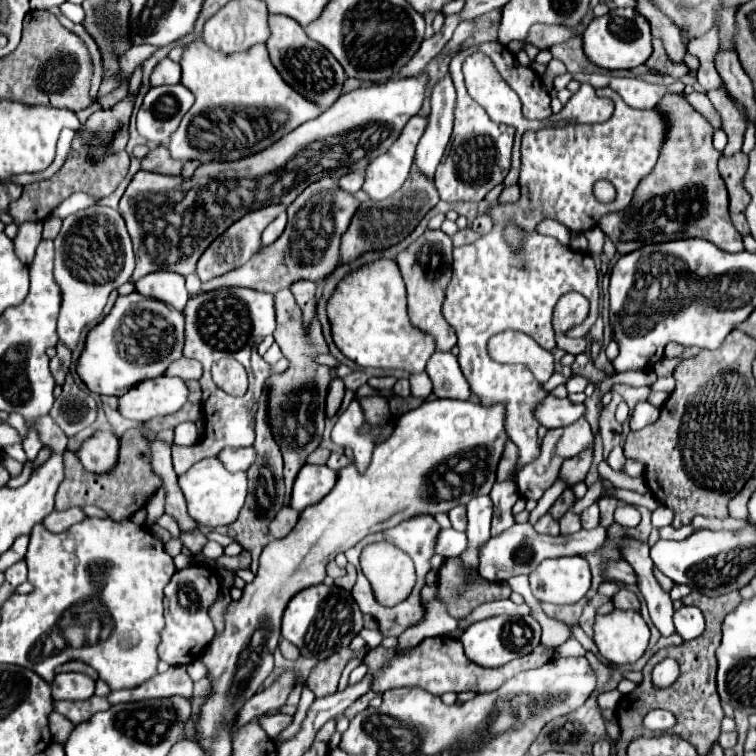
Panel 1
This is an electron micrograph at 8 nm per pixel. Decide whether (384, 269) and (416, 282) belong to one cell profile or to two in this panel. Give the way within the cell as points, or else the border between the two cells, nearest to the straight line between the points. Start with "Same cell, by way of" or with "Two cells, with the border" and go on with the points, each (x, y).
Two cells, with the border (396, 260), (404, 280), (404, 285), (407, 288), (411, 322), (423, 332), (434, 336), (436, 351)

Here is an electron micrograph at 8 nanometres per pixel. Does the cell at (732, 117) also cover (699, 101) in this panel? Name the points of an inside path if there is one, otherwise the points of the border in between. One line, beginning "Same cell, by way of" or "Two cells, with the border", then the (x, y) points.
Two cells, with the border (706, 94), (709, 97), (709, 100), (711, 100), (712, 105), (717, 109), (717, 112), (719, 112), (719, 114), (721, 115), (722, 129)

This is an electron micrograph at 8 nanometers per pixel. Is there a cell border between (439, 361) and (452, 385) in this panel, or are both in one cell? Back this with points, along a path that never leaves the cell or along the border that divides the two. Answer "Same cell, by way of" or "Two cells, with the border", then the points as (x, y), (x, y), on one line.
Same cell, by way of (452, 371)

